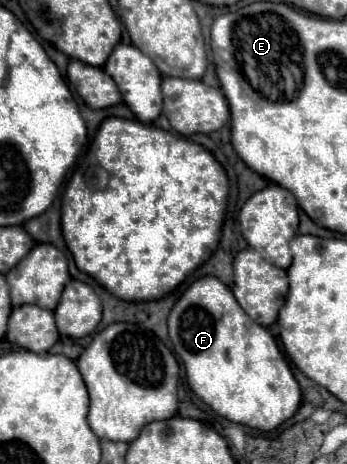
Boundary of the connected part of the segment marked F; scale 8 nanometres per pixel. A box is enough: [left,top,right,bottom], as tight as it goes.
[167,275,301,431]

